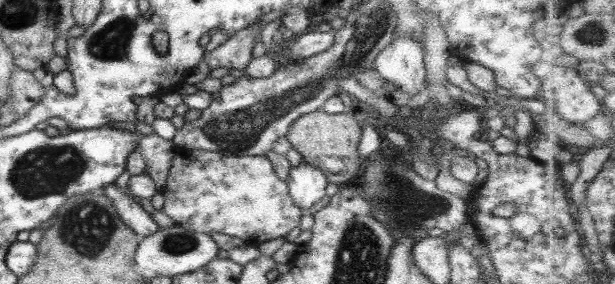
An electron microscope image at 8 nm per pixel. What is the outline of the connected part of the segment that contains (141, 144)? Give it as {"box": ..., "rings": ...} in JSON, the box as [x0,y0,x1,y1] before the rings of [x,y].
{"box":[138,133,176,193],"rings":[[[155,133],[143,135],[138,139],[138,153],[144,159],[144,169],[154,181],[156,191],[162,193],[165,180],[171,166],[171,159],[176,154],[172,140],[162,139]]]}

